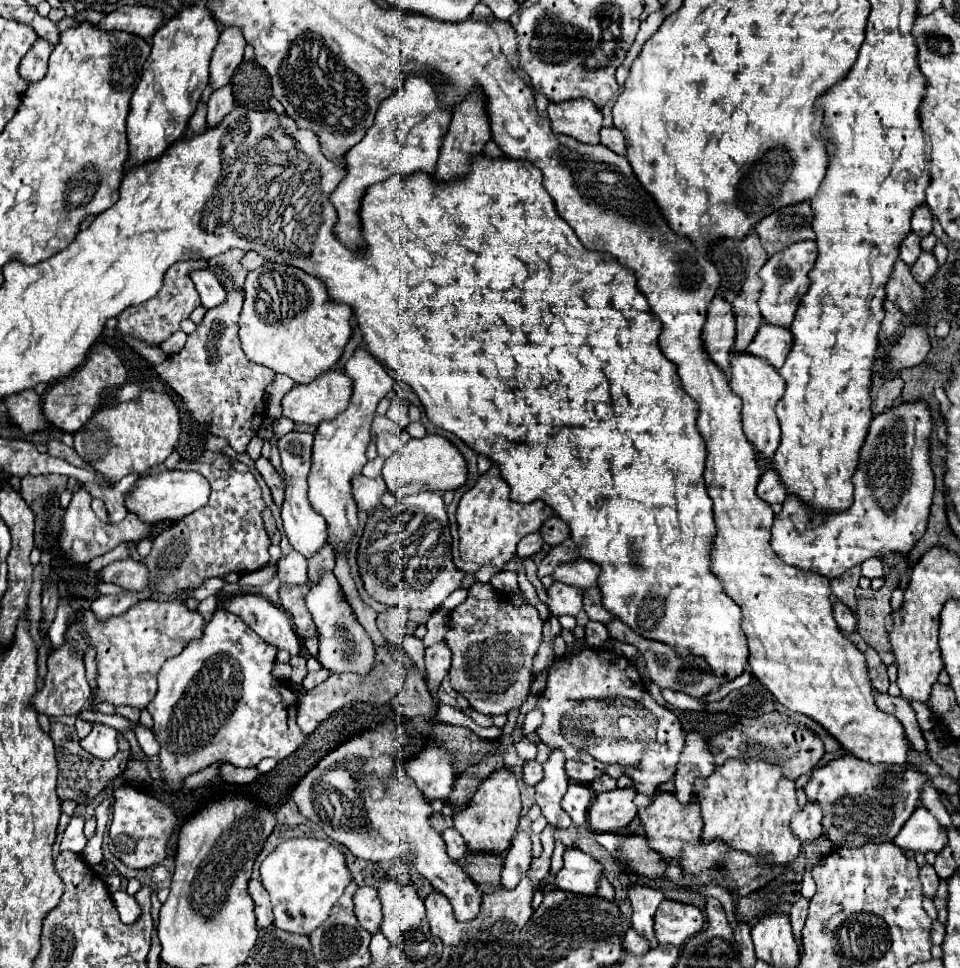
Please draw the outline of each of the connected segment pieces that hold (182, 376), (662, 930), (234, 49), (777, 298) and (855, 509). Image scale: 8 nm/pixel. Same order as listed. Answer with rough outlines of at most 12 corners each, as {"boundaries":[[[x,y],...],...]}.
{"boundaries":[[[244,292],[152,370],[210,434],[244,452],[274,372],[244,356]],[[662,900],[660,944],[684,944],[704,928],[696,906]],[[238,28],[222,30],[210,60],[212,90],[230,84],[246,42]],[[798,242],[762,266],[764,322],[790,328],[818,250]],[[924,402],[872,420],[854,504],[788,496],[772,548],[838,578],[908,554],[934,494]]]}

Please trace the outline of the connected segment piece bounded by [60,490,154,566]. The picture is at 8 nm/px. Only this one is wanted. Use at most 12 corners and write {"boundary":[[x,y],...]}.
{"boundary":[[86,490],[64,512],[60,552],[88,564],[154,526],[128,513],[119,524],[96,518]]}

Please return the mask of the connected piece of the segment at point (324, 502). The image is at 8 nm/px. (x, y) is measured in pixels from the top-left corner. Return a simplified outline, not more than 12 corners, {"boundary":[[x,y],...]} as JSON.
{"boundary":[[364,346],[346,362],[352,396],[314,432],[308,500],[346,554],[378,402],[394,380]]}

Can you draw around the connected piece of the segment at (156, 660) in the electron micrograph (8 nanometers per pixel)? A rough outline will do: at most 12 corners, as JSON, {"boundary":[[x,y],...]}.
{"boundary":[[182,602],[94,612],[64,632],[96,650],[94,702],[146,708],[162,664],[200,638]]}

